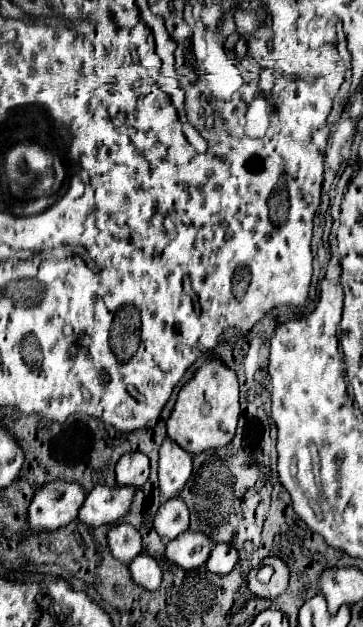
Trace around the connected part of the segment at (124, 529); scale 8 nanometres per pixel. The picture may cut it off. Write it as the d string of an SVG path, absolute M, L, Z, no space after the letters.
M118 524L108 530L108 550L114 560L130 564L130 560L134 560L134 556L140 554L140 546L140 532L130 524Z

